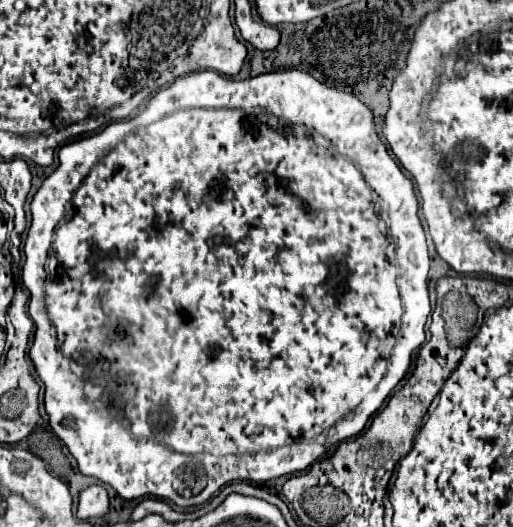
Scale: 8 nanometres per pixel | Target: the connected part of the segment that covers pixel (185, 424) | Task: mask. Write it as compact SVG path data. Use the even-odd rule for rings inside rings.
M298 69L264 73L244 81L227 79L216 71L200 71L174 77L164 87L160 85L160 89L152 93L150 99L140 105L140 109L134 109L130 117L104 123L96 131L78 131L78 137L64 141L59 148L58 169L42 183L30 203L32 225L24 243L26 263L22 269L22 281L30 291L28 313L36 323L30 359L46 387L44 405L50 427L64 441L82 475L92 475L102 483L108 483L124 499L162 497L180 507L192 507L206 503L222 485L232 481L262 483L304 471L314 461L324 457L330 447L360 435L370 415L380 409L384 399L410 369L412 353L424 343L424 323L430 315L430 255L426 233L428 237L432 238L432 235L428 221L422 215L422 197L416 181L406 177L403 169L400 171L398 163L388 155L388 149L376 135L372 111L358 97L328 87ZM82 137L104 137L104 141L114 141L114 149L110 149L110 153L106 153L106 157L102 157L102 161L98 161L98 165L86 173L86 181L78 185L78 139ZM200 425L204 425L204 433L196 433Z

